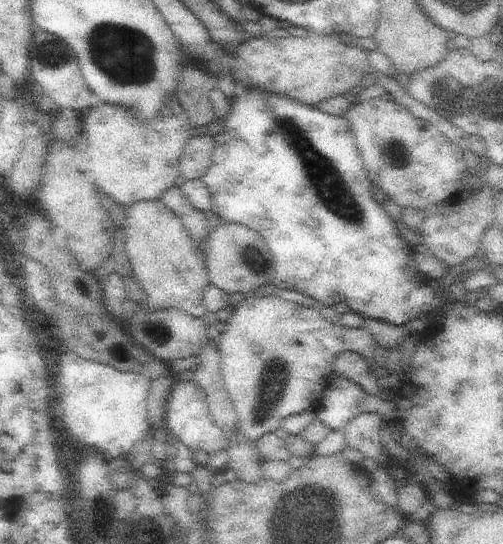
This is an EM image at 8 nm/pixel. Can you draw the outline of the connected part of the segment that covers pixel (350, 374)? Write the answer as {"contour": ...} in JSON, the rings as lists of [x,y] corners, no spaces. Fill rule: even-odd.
{"contour":[[[342,351],[333,362],[332,375],[355,381],[367,394],[382,397],[380,383],[367,377],[368,364],[365,357],[353,351]]]}

